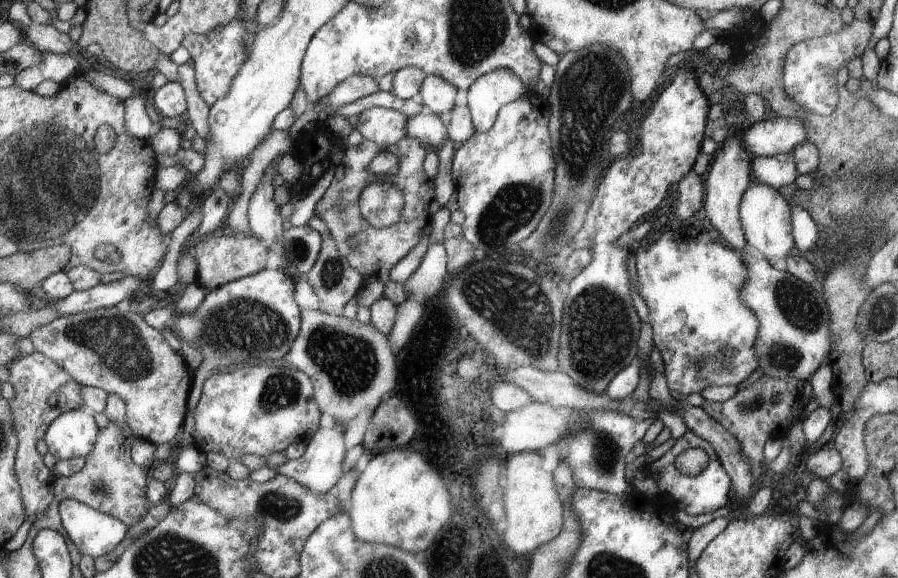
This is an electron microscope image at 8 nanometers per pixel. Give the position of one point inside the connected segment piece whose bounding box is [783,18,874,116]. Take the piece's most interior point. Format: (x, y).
(810, 75)

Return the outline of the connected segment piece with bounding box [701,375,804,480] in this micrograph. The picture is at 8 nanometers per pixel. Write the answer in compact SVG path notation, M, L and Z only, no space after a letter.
M763 375L752 384L740 383L735 396L724 401L704 401L701 406L709 415L712 415L722 426L729 430L740 442L743 453L747 456L756 478L765 472L766 456L764 448L774 439L788 437L790 429L800 420L803 412L802 382L794 377L773 377Z

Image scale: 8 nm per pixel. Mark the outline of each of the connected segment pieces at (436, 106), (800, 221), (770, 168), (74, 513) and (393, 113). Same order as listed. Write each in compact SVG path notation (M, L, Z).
M426 75L417 99L426 111L446 118L455 107L454 100L457 92L458 88L445 78Z
M798 205L792 206L791 223L794 242L800 253L808 252L819 246L820 230L818 230L817 222L807 210Z
M780 153L775 157L756 157L753 167L760 182L777 189L792 184L800 175L792 154Z
M72 499L63 500L63 502L59 504L59 512L62 516L63 530L74 543L78 552L80 552L82 556L88 555L94 560L98 557L108 555L120 544L123 544L127 532L130 530L123 521L93 509L80 501Z
M372 107L360 113L360 119L354 128L359 130L366 140L373 140L385 147L408 136L409 118L396 109Z

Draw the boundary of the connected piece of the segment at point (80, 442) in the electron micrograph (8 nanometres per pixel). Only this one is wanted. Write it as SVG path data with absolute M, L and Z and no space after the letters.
M78 408L60 415L42 439L52 456L68 460L90 454L94 450L96 434L99 432L94 418Z

